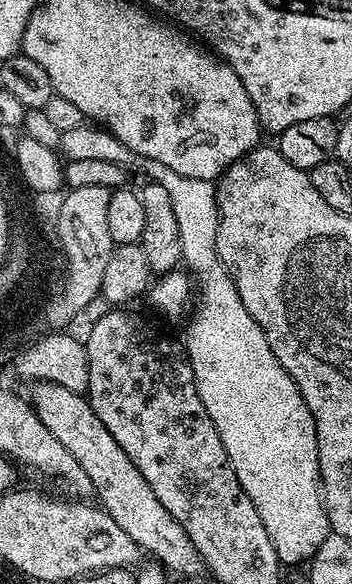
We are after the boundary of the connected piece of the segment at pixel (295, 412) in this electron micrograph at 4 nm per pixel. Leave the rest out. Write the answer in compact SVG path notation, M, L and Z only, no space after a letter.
M144 159L141 166L147 170L150 182L160 183L173 197L177 229L181 229L182 262L197 280L195 316L187 327L185 354L191 362L201 405L205 405L205 413L209 413L209 421L213 421L217 437L225 445L241 489L249 493L249 501L253 501L253 509L257 509L257 517L261 517L261 525L273 541L280 564L306 564L321 549L321 541L332 534L319 482L313 413L309 413L309 405L305 405L293 377L273 357L261 325L249 317L249 309L241 305L241 293L237 293L231 276L219 262L216 184L210 179L181 177L161 161Z

